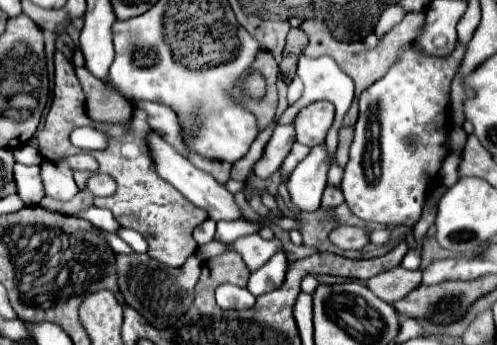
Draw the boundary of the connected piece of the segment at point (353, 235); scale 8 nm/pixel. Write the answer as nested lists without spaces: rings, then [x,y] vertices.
[[[337,226],[331,232],[331,242],[345,250],[361,250],[369,244],[369,230],[361,226]]]

